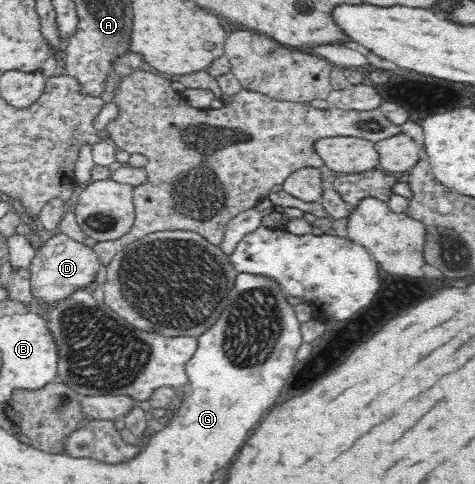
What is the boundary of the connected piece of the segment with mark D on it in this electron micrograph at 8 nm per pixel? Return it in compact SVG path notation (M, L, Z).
M59 233L50 237L42 245L36 246L35 257L27 268L30 274L32 299L47 305L58 304L67 300L79 290L84 290L97 279L103 265L98 254L87 243L75 242L66 234Z

